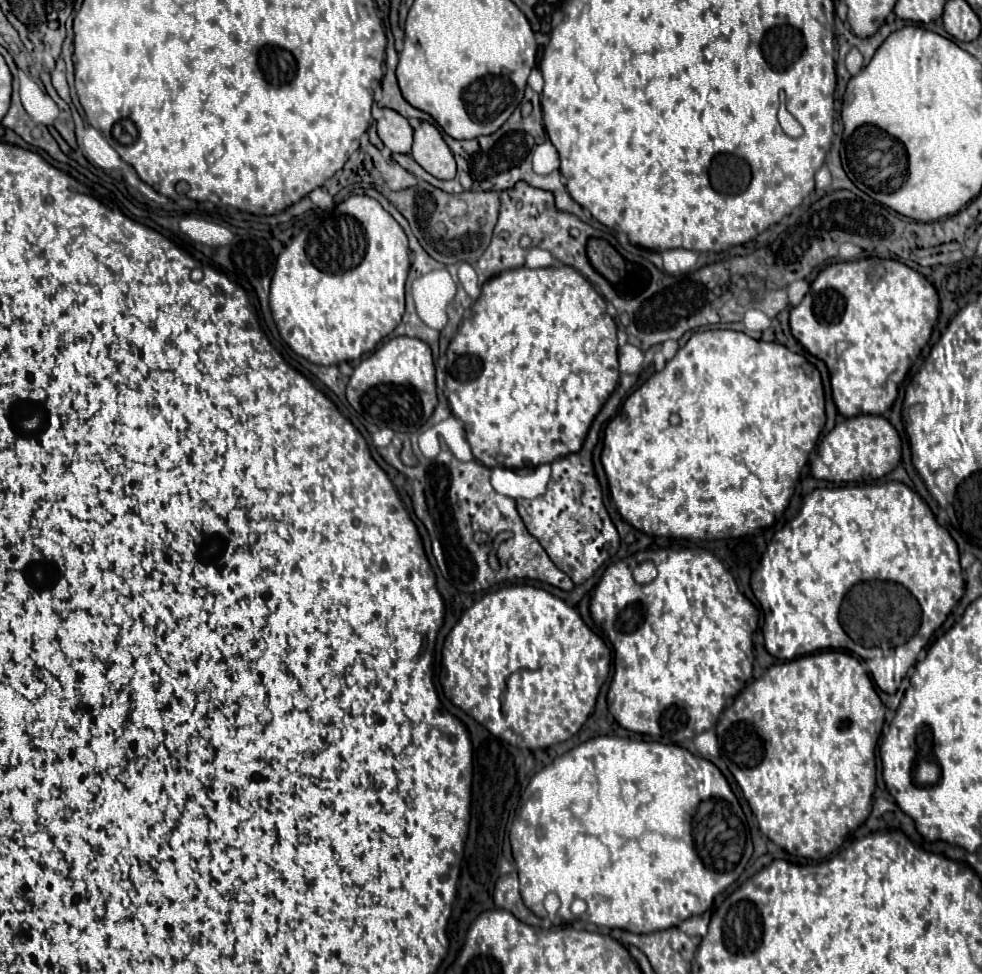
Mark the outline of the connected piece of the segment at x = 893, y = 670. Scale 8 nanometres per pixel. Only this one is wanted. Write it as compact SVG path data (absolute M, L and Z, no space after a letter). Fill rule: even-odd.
M890 481L884 485L852 485L852 487L834 487L834 489L814 489L804 499L804 507L800 509L798 517L772 537L772 543L769 543L763 553L762 563L760 563L758 571L754 571L750 585L764 611L764 629L762 631L764 631L766 649L772 657L788 661L788 659L812 654L820 649L850 651L852 655L856 655L868 663L876 685L884 693L890 693L890 695L896 693L898 685L906 677L906 673L912 667L912 663L916 661L918 653L928 645L930 635L946 621L950 609L956 605L956 601L960 601L960 597L964 593L964 579L962 579L956 541L950 537L950 533L944 527L940 527L936 523L930 507L922 501L922 497L900 481Z

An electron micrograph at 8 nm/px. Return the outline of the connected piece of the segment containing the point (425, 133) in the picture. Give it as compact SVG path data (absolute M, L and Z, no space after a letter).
M422 121L420 127L414 129L412 157L436 179L454 179L456 175L456 161L450 147L442 139L440 131L428 121Z

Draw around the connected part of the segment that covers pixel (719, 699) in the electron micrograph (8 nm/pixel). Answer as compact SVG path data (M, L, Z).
M650 549L650 559L658 569L658 577L648 583L648 585L638 585L632 579L632 569L628 567L628 563L624 561L617 561L612 563L596 591L594 591L594 601L590 601L590 613L594 623L608 635L610 643L614 645L614 675L612 675L612 683L608 689L608 711L614 715L614 719L628 731L636 731L636 733L644 733L644 735L652 735L658 737L664 743L682 743L686 739L692 739L694 735L708 731L714 727L718 715L722 713L726 701L730 697L736 695L736 691L740 693L740 689L753 678L753 661L754 661L754 647L752 647L752 635L758 629L758 611L756 607L738 591L738 585L734 581L734 577L730 575L730 571L722 565L722 561L706 551L706 549Z

